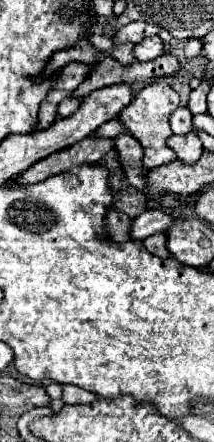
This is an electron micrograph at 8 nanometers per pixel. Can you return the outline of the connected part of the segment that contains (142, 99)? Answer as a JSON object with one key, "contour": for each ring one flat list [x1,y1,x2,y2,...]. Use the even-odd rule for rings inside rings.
{"contour":[[154,81,154,83,148,83,134,99,128,107,124,107,118,115,118,121,122,121,124,129,128,129,128,133,142,145,144,149,144,167,146,169,156,169,160,165,168,165,176,159,174,151,164,147,164,139,168,139,168,135,172,135,172,129,170,129,170,115,172,111,178,109,178,103,180,103,180,97,178,93,164,81]]}

